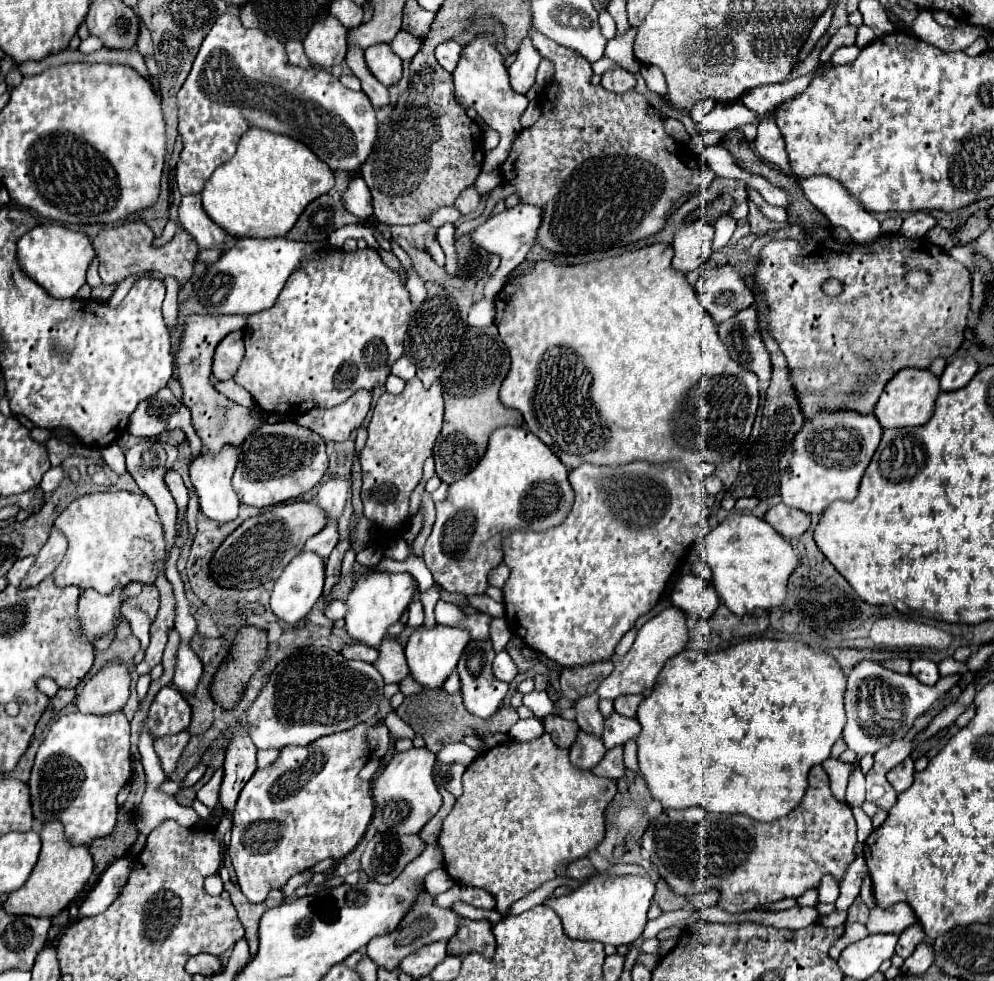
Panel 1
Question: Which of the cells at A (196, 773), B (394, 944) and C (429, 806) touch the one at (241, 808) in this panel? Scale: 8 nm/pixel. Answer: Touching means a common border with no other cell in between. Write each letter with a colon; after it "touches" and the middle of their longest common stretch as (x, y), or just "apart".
A: apart
B: apart
C: touches (373, 802)

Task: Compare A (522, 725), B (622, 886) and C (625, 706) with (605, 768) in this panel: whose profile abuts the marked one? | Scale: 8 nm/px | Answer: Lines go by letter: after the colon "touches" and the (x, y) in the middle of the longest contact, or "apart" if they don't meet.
A: apart
B: apart
C: apart

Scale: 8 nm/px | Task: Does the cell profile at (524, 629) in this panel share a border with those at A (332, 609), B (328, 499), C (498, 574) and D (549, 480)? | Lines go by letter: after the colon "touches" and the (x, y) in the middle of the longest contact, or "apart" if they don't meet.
A: apart
B: apart
C: touches (508, 575)
D: touches (544, 529)

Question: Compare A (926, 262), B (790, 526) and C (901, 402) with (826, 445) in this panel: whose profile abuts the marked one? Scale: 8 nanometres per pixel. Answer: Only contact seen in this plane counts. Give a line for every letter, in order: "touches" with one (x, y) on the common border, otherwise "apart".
A: touches (838, 411)
B: touches (795, 508)
C: touches (878, 420)

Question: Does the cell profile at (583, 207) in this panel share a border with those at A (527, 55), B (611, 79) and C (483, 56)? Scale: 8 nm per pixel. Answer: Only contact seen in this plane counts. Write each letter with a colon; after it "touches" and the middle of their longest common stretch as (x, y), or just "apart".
A: touches (534, 46)
B: touches (615, 91)
C: touches (510, 149)

